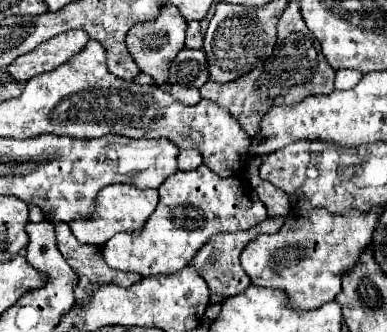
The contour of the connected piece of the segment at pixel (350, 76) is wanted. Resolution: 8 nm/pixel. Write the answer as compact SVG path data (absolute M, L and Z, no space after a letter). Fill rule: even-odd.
M338 70L336 72L336 88L338 90L346 90L346 88L354 88L360 82L362 74L358 70Z

